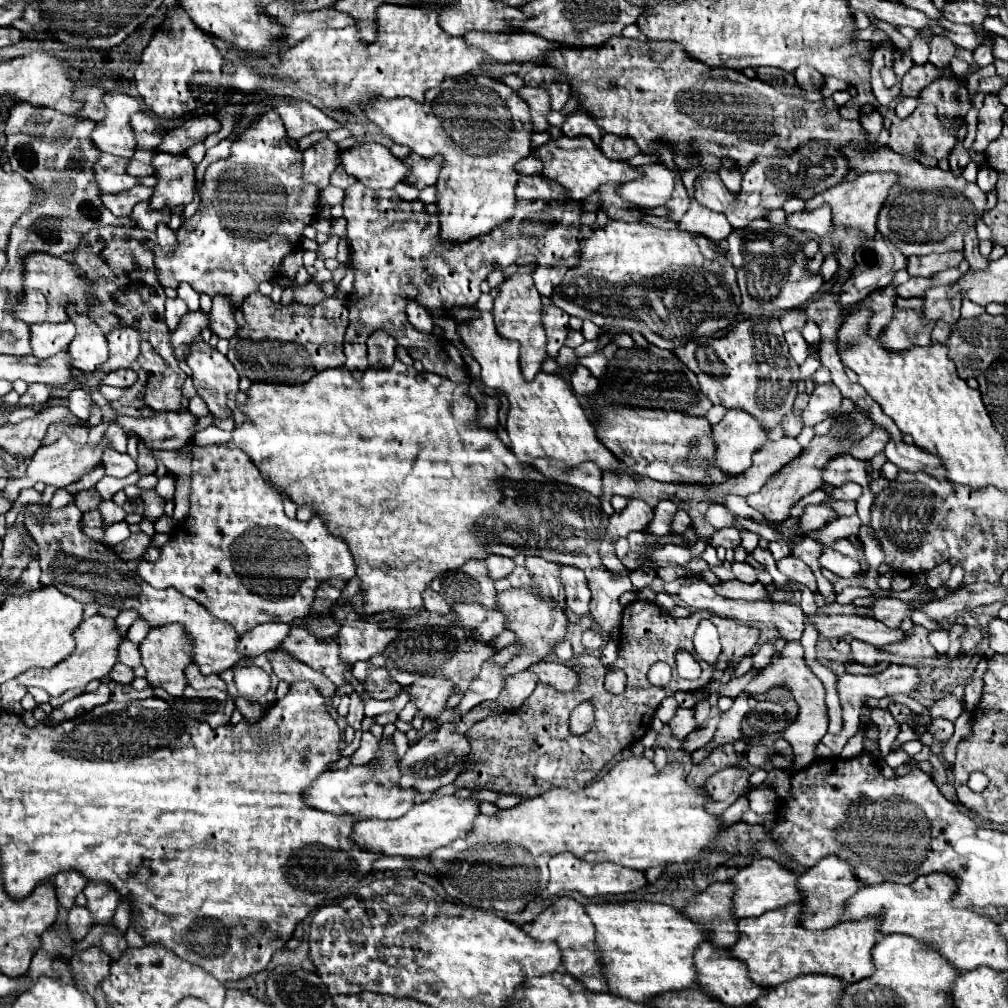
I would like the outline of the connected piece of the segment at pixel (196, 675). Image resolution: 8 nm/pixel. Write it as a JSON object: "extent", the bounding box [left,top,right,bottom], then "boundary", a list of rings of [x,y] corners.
{"extent":[185,664,227,692],"boundary":[[[189,664],[189,666],[185,668],[185,676],[187,676],[187,684],[193,686],[195,690],[201,690],[201,688],[219,688],[219,690],[223,690],[223,692],[227,690],[227,688],[225,688],[225,682],[223,682],[217,674],[203,676],[195,664]]]}

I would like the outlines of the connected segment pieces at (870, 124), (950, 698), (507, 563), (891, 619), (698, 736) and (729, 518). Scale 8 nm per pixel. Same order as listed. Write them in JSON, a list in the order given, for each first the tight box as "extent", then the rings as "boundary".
[{"extent":[861,110,883,136],"boundary":[[[873,110],[867,116],[861,116],[861,124],[863,124],[863,128],[867,128],[867,134],[879,136],[879,132],[883,128],[883,118],[881,118],[881,114],[877,110]]]},{"extent":[929,694,963,722],"boundary":[[[947,694],[943,700],[937,700],[929,708],[929,714],[931,714],[931,718],[947,718],[953,722],[959,714],[963,714],[963,704],[953,694]]]},{"extent":[485,556,515,580],"boundary":[[[487,556],[487,558],[485,558],[485,566],[487,566],[489,576],[491,576],[493,580],[505,578],[505,576],[511,574],[511,570],[515,568],[513,560],[511,560],[511,558],[505,558],[505,556]]]},{"extent":[853,598,909,628],"boundary":[[[883,598],[869,606],[855,608],[853,614],[863,616],[863,618],[873,618],[873,620],[885,624],[887,628],[899,628],[899,624],[907,612],[909,612],[907,602],[897,600],[897,598]]]},{"extent":[683,714,719,754],"boundary":[[[719,714],[711,716],[711,718],[709,718],[709,724],[707,724],[705,728],[701,728],[701,730],[693,730],[693,732],[685,738],[685,742],[683,742],[683,750],[691,754],[691,752],[703,748],[703,746],[713,738],[717,722],[719,722]]]},{"extent":[705,502,735,530],"boundary":[[[715,502],[715,504],[711,504],[709,510],[705,512],[705,522],[711,524],[711,526],[717,530],[717,528],[725,528],[725,526],[733,524],[733,522],[735,522],[735,516],[733,516],[731,512],[727,512],[721,504]]]}]

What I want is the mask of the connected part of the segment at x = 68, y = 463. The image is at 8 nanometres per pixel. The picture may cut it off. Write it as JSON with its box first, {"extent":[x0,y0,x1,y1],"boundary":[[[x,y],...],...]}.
{"extent":[1,436,109,506],"boundary":[[[63,436],[61,440],[57,440],[57,442],[51,444],[51,446],[41,446],[41,448],[33,454],[33,458],[31,458],[31,462],[29,462],[29,466],[27,466],[27,470],[25,470],[25,476],[21,476],[21,478],[9,478],[9,482],[5,484],[5,488],[3,488],[1,492],[3,492],[3,496],[5,496],[5,498],[11,502],[11,506],[13,506],[15,500],[17,500],[17,496],[19,496],[19,492],[25,490],[25,488],[33,488],[37,482],[49,484],[49,486],[53,486],[53,488],[67,488],[69,484],[79,482],[83,474],[87,474],[87,472],[91,472],[93,468],[97,468],[99,460],[101,460],[101,452],[103,452],[105,448],[109,448],[109,440],[107,440],[107,438],[103,438],[95,448],[91,448],[91,446],[87,446],[87,444],[85,444],[85,446],[79,446],[79,444],[71,442],[67,436]]]}

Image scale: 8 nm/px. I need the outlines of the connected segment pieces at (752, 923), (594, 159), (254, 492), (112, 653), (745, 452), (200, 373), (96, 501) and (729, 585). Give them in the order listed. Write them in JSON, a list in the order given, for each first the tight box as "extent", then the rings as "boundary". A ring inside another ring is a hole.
[{"extent":[729,904,879,988],"boundary":[[[787,904],[783,908],[769,910],[759,918],[743,918],[737,922],[739,940],[729,954],[749,968],[749,978],[767,988],[787,982],[797,976],[805,974],[821,974],[821,976],[835,976],[845,982],[859,982],[873,972],[871,962],[871,948],[879,940],[877,920],[863,918],[859,922],[843,922],[827,930],[805,930],[797,918],[801,914],[801,904]]]},{"extent":[533,136,639,200],"boundary":[[[561,136],[557,140],[549,140],[547,144],[535,148],[533,154],[539,156],[539,160],[543,160],[541,176],[545,180],[559,182],[559,186],[563,186],[569,192],[569,200],[583,200],[583,198],[591,196],[591,194],[595,194],[597,188],[601,184],[605,184],[605,182],[625,184],[625,182],[629,182],[633,178],[639,178],[639,172],[635,168],[631,168],[625,162],[605,158],[599,152],[599,148],[585,136],[579,136],[579,138]]]},{"extent":[137,444,355,636],"boundary":[[[185,444],[181,452],[191,454],[191,492],[189,492],[189,514],[171,532],[171,540],[159,550],[157,562],[141,560],[137,574],[153,588],[177,588],[181,594],[201,602],[215,618],[229,622],[239,636],[257,624],[281,620],[289,624],[295,618],[305,618],[311,610],[317,586],[333,576],[351,580],[355,576],[355,560],[347,544],[329,534],[327,524],[321,516],[313,516],[311,522],[303,524],[285,516],[281,506],[281,496],[265,484],[259,470],[251,464],[243,450],[231,448],[227,444]],[[269,564],[275,564],[277,578],[269,578]],[[269,584],[283,586],[283,594],[269,594]],[[291,588],[307,588],[307,592],[297,594]]]},{"extent":[17,614,123,696],"boundary":[[[99,614],[85,618],[75,630],[75,652],[67,656],[67,660],[61,660],[51,670],[25,672],[17,678],[17,682],[23,686],[39,686],[47,690],[49,696],[61,696],[65,690],[71,690],[71,688],[85,688],[89,682],[109,674],[111,666],[117,662],[117,648],[121,640],[123,638],[115,630],[115,620],[99,616]]]},{"extent":[711,410,767,476],"boundary":[[[727,410],[721,424],[711,428],[715,456],[711,464],[723,466],[727,476],[737,476],[751,466],[751,456],[767,442],[767,430],[743,410]]]},{"extent":[185,342,237,400],"boundary":[[[191,342],[185,362],[191,368],[191,378],[201,398],[225,400],[229,392],[237,392],[237,370],[223,354],[219,354],[209,344]]]},{"extent":[75,490,102,512],"boundary":[[[85,490],[85,492],[79,492],[75,496],[75,504],[87,512],[87,510],[93,510],[93,508],[98,508],[99,504],[102,502],[102,498],[99,496],[97,490]]]},{"extent":[713,580,769,600],"boundary":[[[729,580],[729,582],[721,582],[713,588],[715,588],[715,592],[719,592],[719,596],[727,596],[731,600],[761,600],[761,598],[769,596],[769,592],[763,588],[761,582],[743,584],[739,580]]]}]

